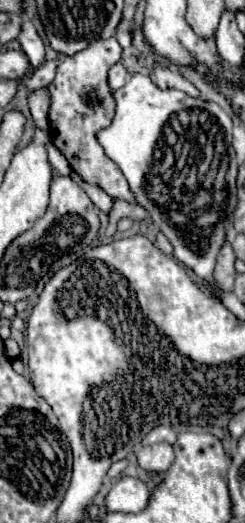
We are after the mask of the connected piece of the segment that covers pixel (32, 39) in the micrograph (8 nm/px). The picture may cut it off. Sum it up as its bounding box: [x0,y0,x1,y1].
[18,19,44,69]

